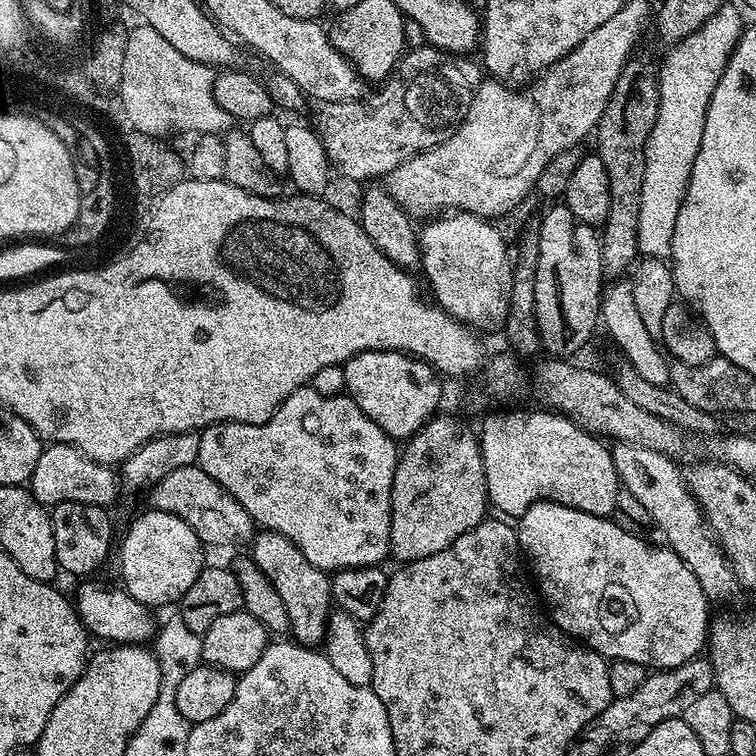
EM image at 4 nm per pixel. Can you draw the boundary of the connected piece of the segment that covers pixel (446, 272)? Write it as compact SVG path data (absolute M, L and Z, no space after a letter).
M459 210L429 219L425 224L428 225L418 232L420 258L424 276L436 295L435 303L477 333L499 333L507 320L514 265L510 258L508 261L503 234L485 217Z

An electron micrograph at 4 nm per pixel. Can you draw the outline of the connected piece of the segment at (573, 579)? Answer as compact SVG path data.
M553 500L536 501L518 518L520 550L530 565L531 575L532 572L536 575L534 584L538 589L539 595L541 592L544 595L545 602L548 603L548 608L546 607L547 615L553 624L557 624L563 632L575 638L581 645L591 648L593 652L598 652L601 656L609 658L611 661L626 660L628 662L638 662L648 670L665 670L680 667L688 660L699 657L705 651L708 638L708 629L710 627L708 607L710 607L710 601L707 594L702 590L702 586L698 586L698 578L694 578L694 574L690 574L690 570L682 562L682 558L678 558L678 554L672 551L671 548L667 546L659 548L656 544L647 544L646 541L639 540L634 533L627 532L623 528L623 526L625 527L623 523L620 523L621 525L615 524L614 521L615 519L607 516L586 514L577 508L571 508L565 504L556 504Z

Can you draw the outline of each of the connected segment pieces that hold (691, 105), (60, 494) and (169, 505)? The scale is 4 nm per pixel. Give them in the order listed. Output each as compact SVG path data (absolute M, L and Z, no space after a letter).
M726 2L696 32L689 34L684 40L673 43L669 47L672 49L669 50L668 57L662 62L659 61L660 101L656 121L650 130L648 145L644 151L646 178L642 178L642 208L638 210L638 246L641 257L664 260L672 255L674 226L678 226L678 210L688 189L694 158L698 158L698 150L702 146L702 130L706 130L706 110L710 106L714 86L718 86L718 78L722 78L728 60L740 41L740 34L746 27L745 21L740 21L741 9L737 8L731 8L731 3Z
M49 443L41 451L38 466L34 466L30 491L33 498L45 506L55 506L62 502L86 502L108 506L116 496L116 484L118 486L117 473L109 465L86 458L86 454L69 444Z
M196 464L182 466L181 469L167 474L151 487L150 495L151 507L155 511L169 512L182 518L182 522L186 522L186 526L190 526L190 530L198 534L200 543L205 546L232 544L235 540L248 542L253 539L254 525L250 514L242 510L242 502L238 502L234 494L218 486L218 482L214 482L214 478L210 478L210 474L206 474L206 470L202 470Z

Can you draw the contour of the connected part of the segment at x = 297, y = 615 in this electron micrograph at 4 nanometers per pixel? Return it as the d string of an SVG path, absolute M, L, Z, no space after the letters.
M257 531L250 547L253 562L257 564L258 570L266 574L266 578L285 603L291 639L305 646L319 645L324 639L324 632L328 629L330 615L332 581L329 573L306 562L306 554L302 554L302 550L298 550L298 546L290 542L290 538L279 536L277 532Z

